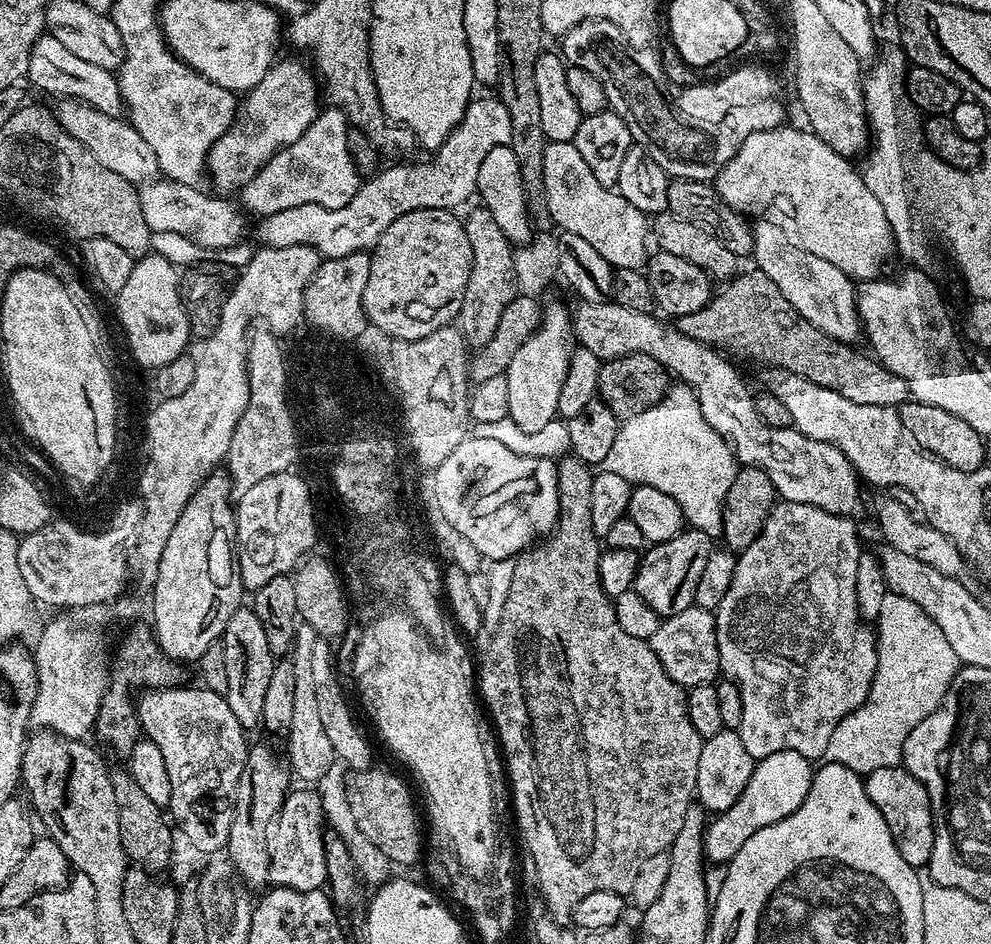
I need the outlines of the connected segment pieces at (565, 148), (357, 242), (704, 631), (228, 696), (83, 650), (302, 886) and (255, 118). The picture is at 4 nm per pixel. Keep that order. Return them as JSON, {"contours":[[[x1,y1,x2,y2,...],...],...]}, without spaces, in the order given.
{"contours":[[[575,141,550,142,544,149,543,182,546,186,547,208,550,210,553,225,563,232,576,234,585,239,613,269,634,269,639,271,645,267,650,256,650,222,647,213,636,206,631,205,622,198,619,192,599,182,598,178,591,173,590,166,583,161]],[[492,96,473,99,446,142,435,149,433,160,425,164,381,167,376,175,367,177,354,198,346,202,346,206,338,206,338,210,330,210,321,204,307,204,278,210,278,214,263,217,257,223,260,224,256,228,257,245,265,248,310,246,329,260,371,249,395,219,410,211,427,208,456,210,459,204,473,199,476,196,478,169,482,167,486,154,490,154,494,146,511,143,510,110,506,110,503,99,495,100]],[[693,606,667,617,650,641,666,674,685,689,715,681,721,675,720,650,716,641,716,617,711,611]],[[241,606,236,609,236,613,226,626,222,643,226,654,226,686,228,687,223,692,223,696,229,703,232,713,238,718,238,722,244,725,245,729,252,730,255,724,257,727,262,721,262,705,266,703,266,689,270,686,276,660,270,654,270,645,266,643,266,630,262,630,262,622,258,622,258,614,251,606]],[[97,606,94,608,78,608,75,610,65,611,63,614,56,614,52,621,45,626,40,632,40,637,36,640,36,648,34,647,34,659,36,662,36,697,34,698,34,706,32,707,31,723,40,730,51,730,60,733,60,735,70,738,71,740,84,740,87,737,87,732,90,733,95,729,96,716,100,712,100,700,104,697,104,692,107,690,110,683,110,656,103,652,104,648,104,623,107,622,108,616,103,607]],[[308,786,289,791,271,842,272,861,270,862,270,881,277,888,289,888,298,892,315,892,325,887,326,850,324,849,324,804,320,796]],[[277,59,272,68,266,70,266,78,243,97,242,119,233,124,208,153,206,172,216,183,215,191,235,193,248,185,274,154,283,152,302,138,306,129,316,121,321,108,322,92,313,69,308,69,300,60]]]}

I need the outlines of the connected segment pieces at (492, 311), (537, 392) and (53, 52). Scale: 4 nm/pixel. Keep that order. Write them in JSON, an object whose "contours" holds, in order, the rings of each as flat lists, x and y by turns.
{"contours":[[[476,206,469,216,463,217,466,235,473,250,473,265,470,266,469,281,458,317,458,329,473,349,479,350,494,338,502,310,518,295,515,278,514,245,502,234,494,214,483,206]],[[545,303,540,327,522,346,518,346,518,354,514,354,504,373,510,390,508,418,524,431,544,430,550,421,557,419,558,394,562,391,562,382,566,382,566,370,574,351,572,318,569,306]],[[42,35,34,42,26,80,27,83,32,83,34,87,41,88,44,92,50,92,56,96,55,98,81,100,102,110,102,114,121,115,119,79,102,66,96,66,86,62,85,59,78,58,73,52,66,50,65,46,62,46,52,35]]]}

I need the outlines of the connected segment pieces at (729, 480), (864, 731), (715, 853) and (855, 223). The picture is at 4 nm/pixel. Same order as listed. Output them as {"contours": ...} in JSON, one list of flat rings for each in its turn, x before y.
{"contours":[[[673,383,650,410,623,421,602,468,626,478,633,486,645,484,670,494,682,506,688,528,697,528,713,538,723,533,724,499,736,477,738,461,732,447,702,416,702,406,687,384]],[[891,590,887,591,876,622,878,666,875,668,867,702,858,710,848,714,834,728,822,757,827,764,846,766,861,776,868,775,874,770,901,765,906,738,910,731,940,708,940,704,948,693,950,682,960,669,954,648,942,633,941,627,917,603,904,595,898,595]],[[778,750,778,754,770,754,756,761,756,768,750,774,750,782,746,782,746,790,742,790,742,798,730,810,719,813,716,820,704,830,704,855,720,866,727,865,729,860,742,850,742,845,762,830,762,826,770,826,774,822,782,822,806,798,812,785,814,764,809,757,798,754,794,750]],[[788,127,771,128,747,136,734,158,730,158,717,174,714,181,716,193,736,212,752,218,766,217,782,230,785,240,798,246,798,250,826,258,830,266,838,266,838,270,852,277,853,281,877,279,883,273,880,271,884,263,894,256,892,231,890,222,886,222,882,202,870,194,870,186,866,186,863,175,849,157,830,150,830,146,810,130]]]}

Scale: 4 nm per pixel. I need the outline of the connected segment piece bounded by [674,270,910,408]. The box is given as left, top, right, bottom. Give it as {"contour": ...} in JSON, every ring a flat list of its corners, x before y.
{"contour":[[741,271,733,276,723,285,724,292,717,291,702,310,675,317,674,327,711,348,728,354,733,352,744,360,780,368,776,370,826,386,855,404,896,408,909,399,908,383,901,376,884,367,867,351,855,352,857,349,853,345,830,338,830,334,822,334,818,326,806,322,806,318,786,302,782,290,778,290,766,274,751,271]]}

